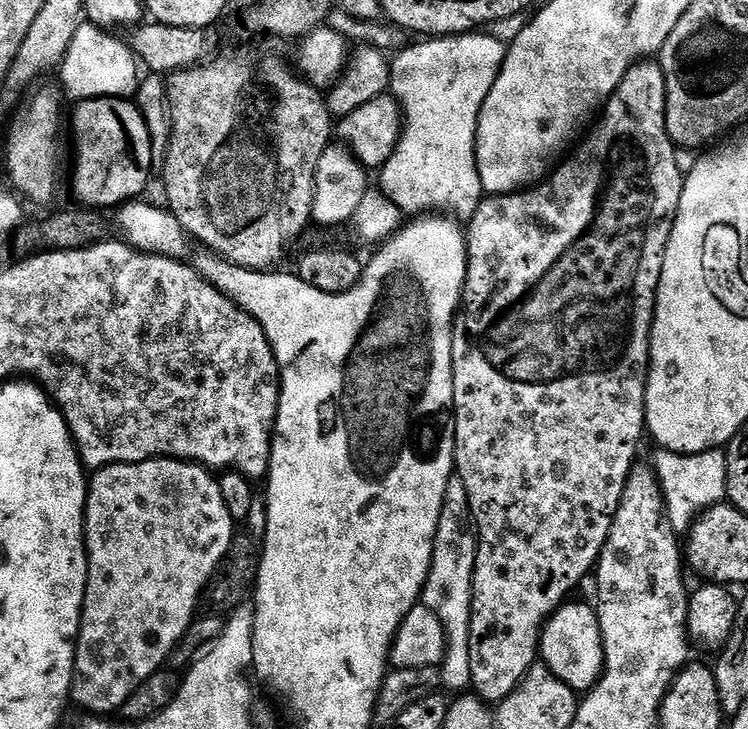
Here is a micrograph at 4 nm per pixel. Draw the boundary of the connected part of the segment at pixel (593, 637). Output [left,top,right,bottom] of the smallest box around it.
[538,602,604,694]

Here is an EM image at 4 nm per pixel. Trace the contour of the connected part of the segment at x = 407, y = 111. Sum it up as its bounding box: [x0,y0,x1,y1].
[379,30,506,222]

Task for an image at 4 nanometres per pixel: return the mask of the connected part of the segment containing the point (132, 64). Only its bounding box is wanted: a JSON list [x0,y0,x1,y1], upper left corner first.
[58,22,142,101]

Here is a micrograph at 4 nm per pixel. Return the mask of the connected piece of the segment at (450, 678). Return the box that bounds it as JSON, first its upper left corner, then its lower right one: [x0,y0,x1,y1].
[420,472,478,693]

